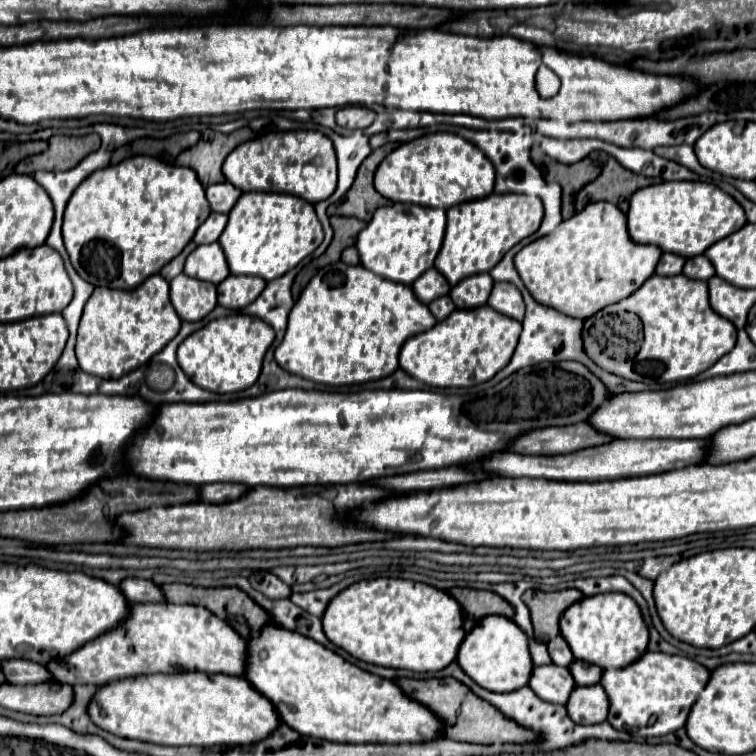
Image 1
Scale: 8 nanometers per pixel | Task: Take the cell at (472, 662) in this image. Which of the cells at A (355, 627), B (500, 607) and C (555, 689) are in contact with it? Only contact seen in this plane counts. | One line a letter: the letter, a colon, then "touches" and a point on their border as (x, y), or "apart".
A: touches (459, 646)
B: touches (490, 615)
C: touches (530, 674)

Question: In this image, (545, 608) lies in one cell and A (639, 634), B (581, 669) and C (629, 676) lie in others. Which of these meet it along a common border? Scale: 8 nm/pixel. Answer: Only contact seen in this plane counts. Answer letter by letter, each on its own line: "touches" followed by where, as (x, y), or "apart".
A: touches (563, 612)
B: apart
C: apart

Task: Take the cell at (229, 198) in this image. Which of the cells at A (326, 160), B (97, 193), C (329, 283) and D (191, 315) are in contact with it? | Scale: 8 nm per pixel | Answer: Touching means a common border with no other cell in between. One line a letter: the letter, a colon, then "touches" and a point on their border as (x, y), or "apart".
A: touches (235, 185)
B: touches (207, 200)
C: apart
D: apart

